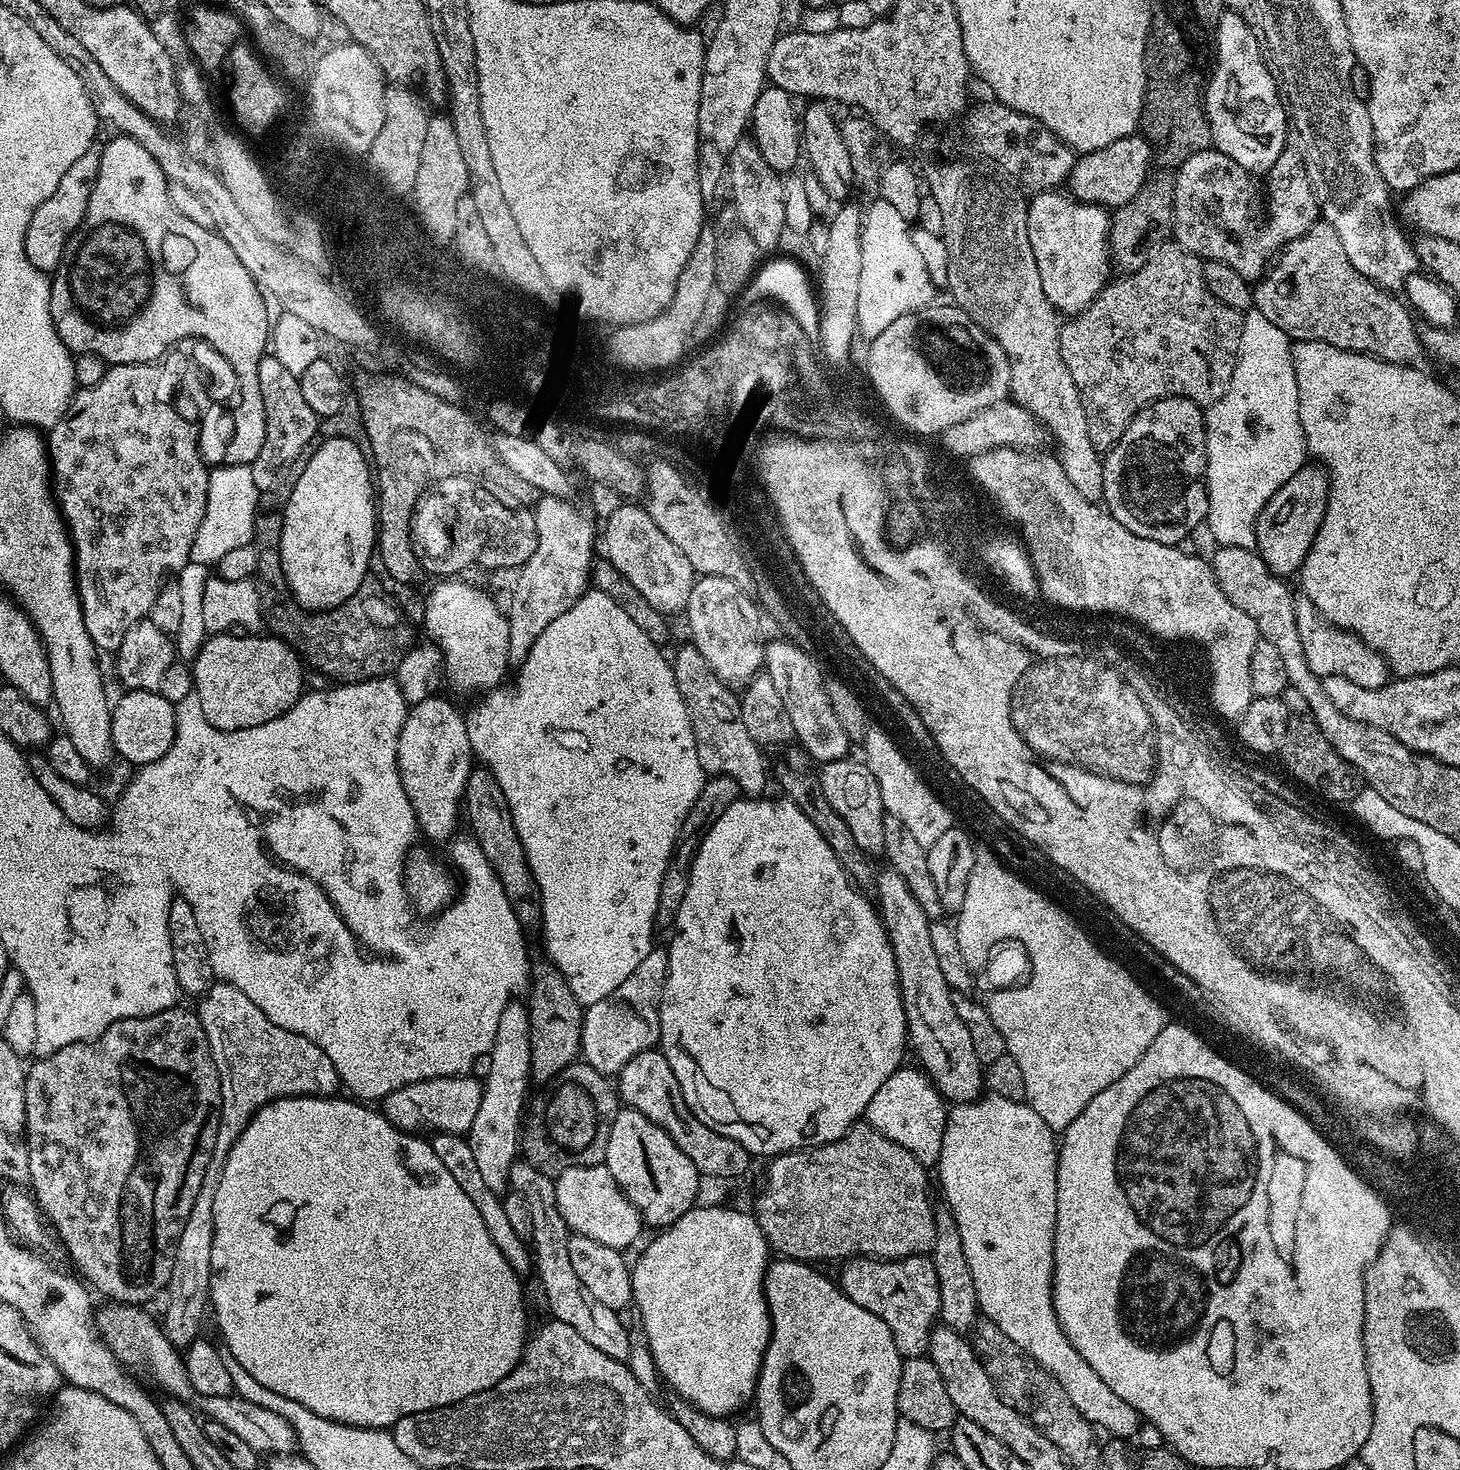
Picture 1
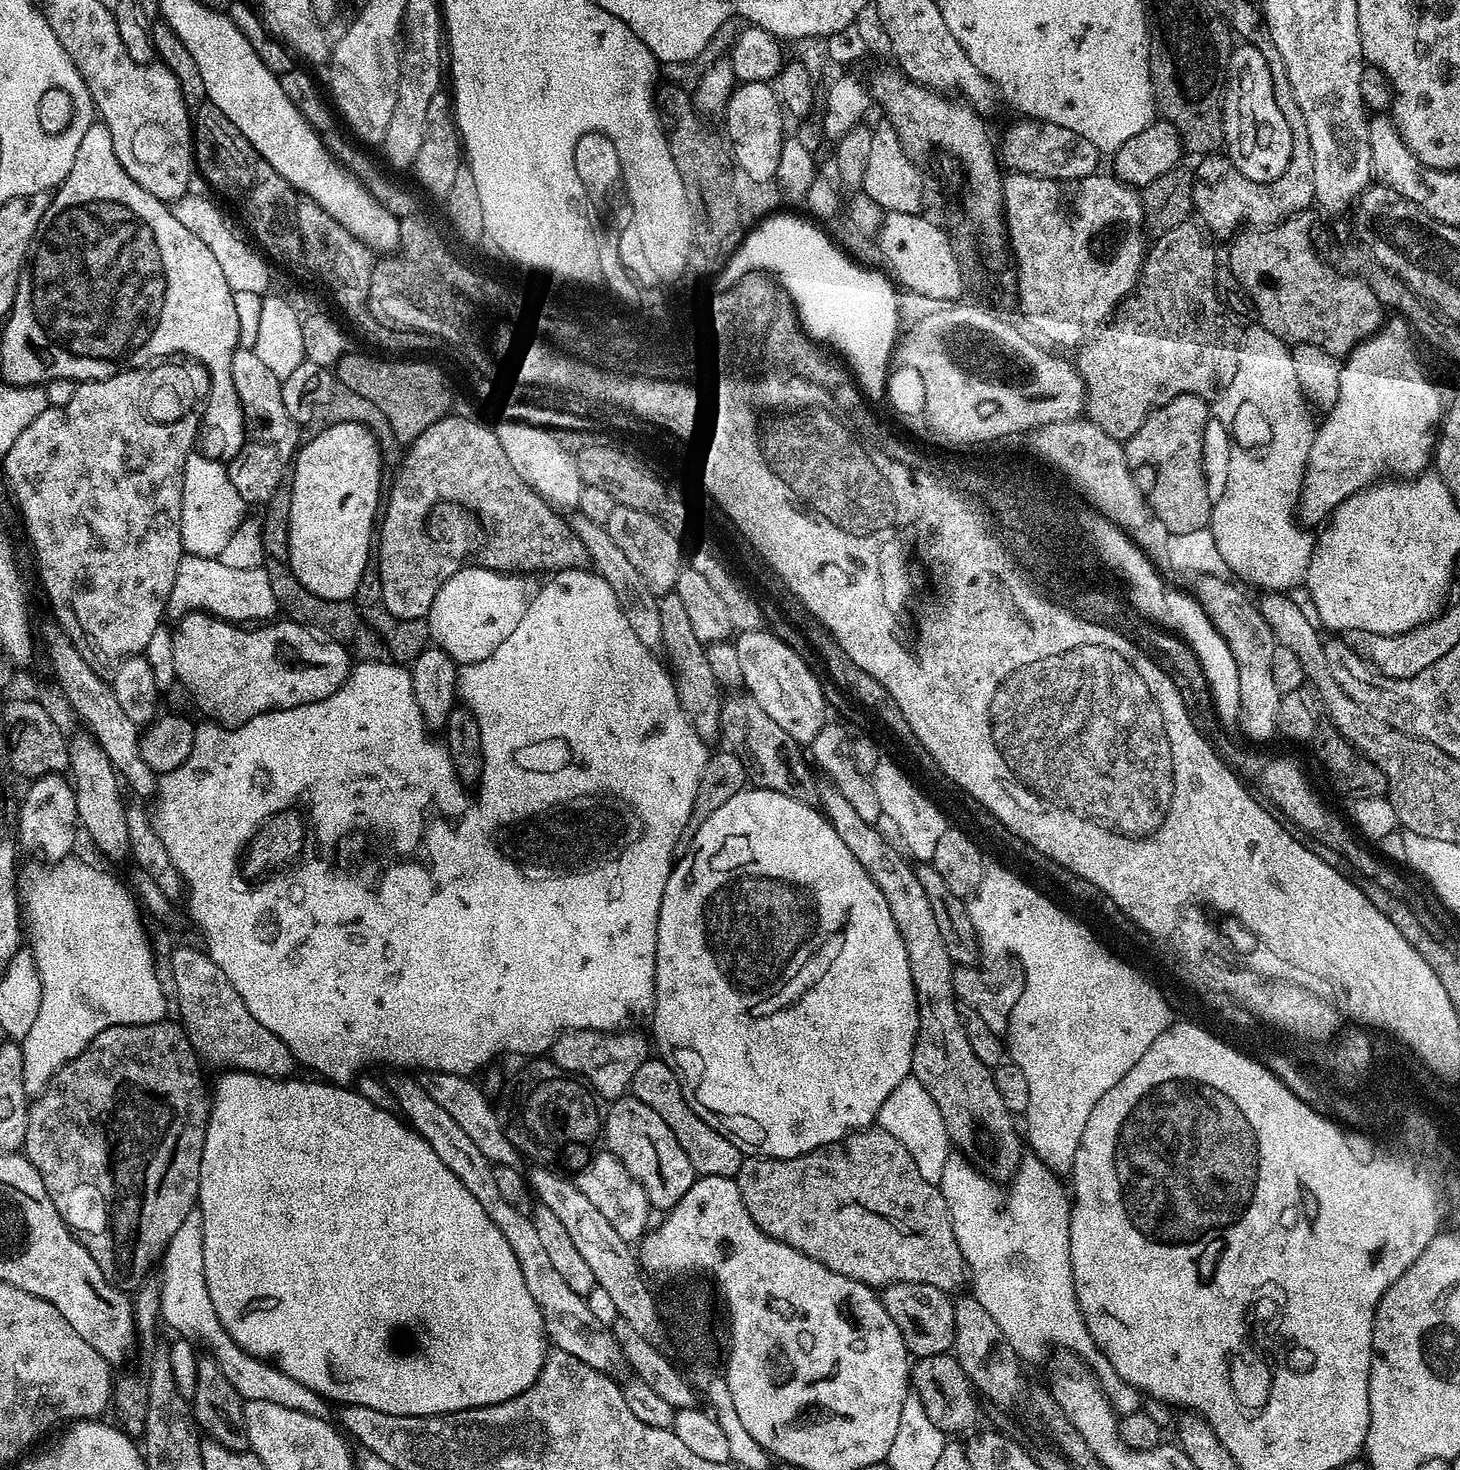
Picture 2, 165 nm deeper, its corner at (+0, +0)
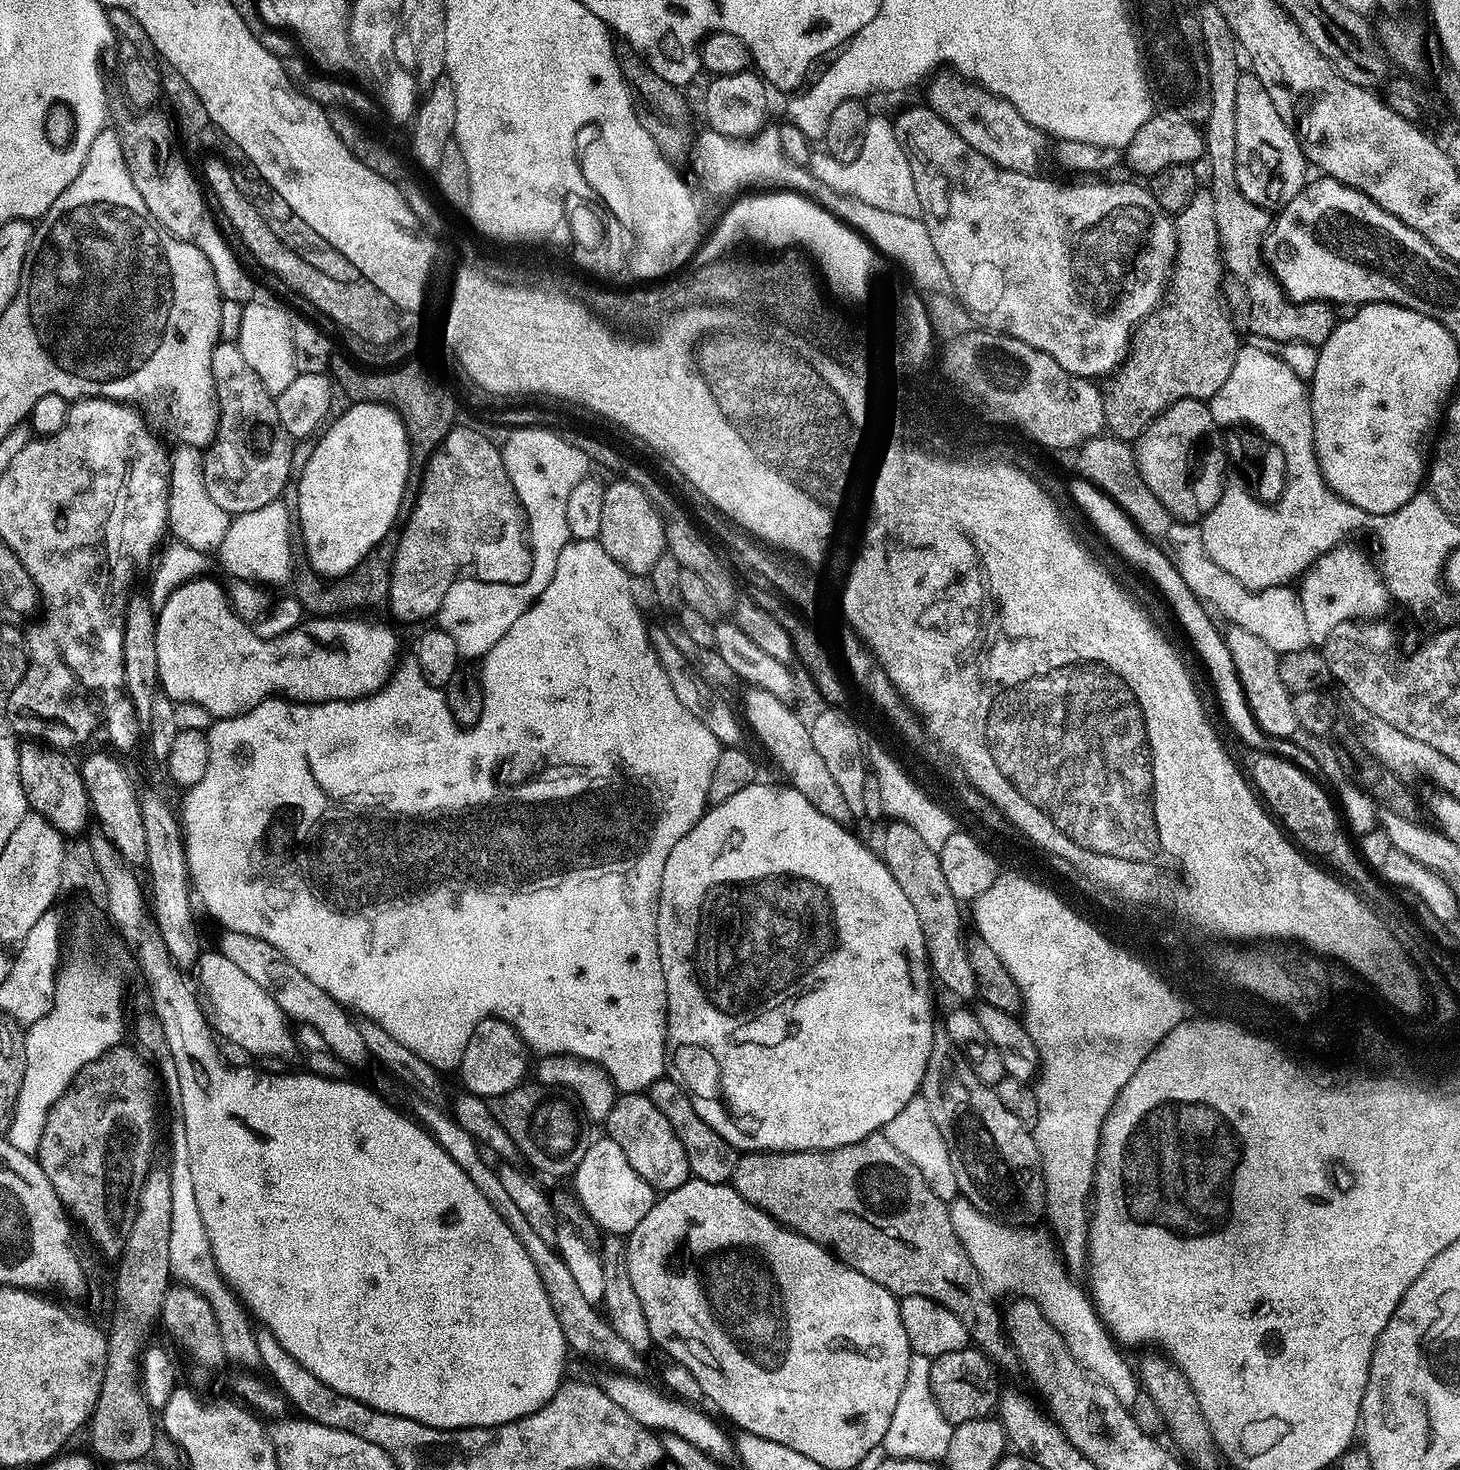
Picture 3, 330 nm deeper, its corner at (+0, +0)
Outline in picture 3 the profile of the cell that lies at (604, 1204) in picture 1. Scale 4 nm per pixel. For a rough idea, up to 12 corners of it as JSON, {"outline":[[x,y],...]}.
{"outline":[[593,1139],[575,1199],[601,1233],[627,1237],[658,1196],[622,1146]]}

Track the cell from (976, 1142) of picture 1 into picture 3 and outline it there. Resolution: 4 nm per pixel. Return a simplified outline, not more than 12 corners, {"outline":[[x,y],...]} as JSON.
{"outline":[[951,1201],[989,1293],[1033,1300],[1122,1406],[1142,1389],[1096,1304],[1031,1231]]}

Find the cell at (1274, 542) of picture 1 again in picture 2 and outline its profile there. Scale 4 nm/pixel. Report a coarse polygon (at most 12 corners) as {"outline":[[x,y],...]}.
{"outline":[[1408,321],[1343,357],[1296,515],[1421,475],[1440,388]]}

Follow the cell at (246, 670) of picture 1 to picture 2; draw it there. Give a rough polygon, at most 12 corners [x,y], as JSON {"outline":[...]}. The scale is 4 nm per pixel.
{"outline":[[203,610],[172,632],[175,679],[215,723],[330,698],[349,649],[287,618]]}

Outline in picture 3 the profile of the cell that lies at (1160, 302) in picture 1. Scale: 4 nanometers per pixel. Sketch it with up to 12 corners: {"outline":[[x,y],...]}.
{"outline":[[1211,191],[1175,213],[1166,302],[1106,396],[1111,435],[1211,401],[1242,346]]}

